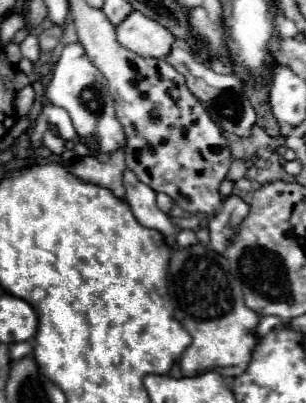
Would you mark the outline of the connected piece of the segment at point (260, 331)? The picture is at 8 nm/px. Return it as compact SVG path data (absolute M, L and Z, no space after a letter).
M261 317L259 325L257 325L257 335L263 337L263 335L267 335L277 325L283 325L283 319L279 319L279 317Z

